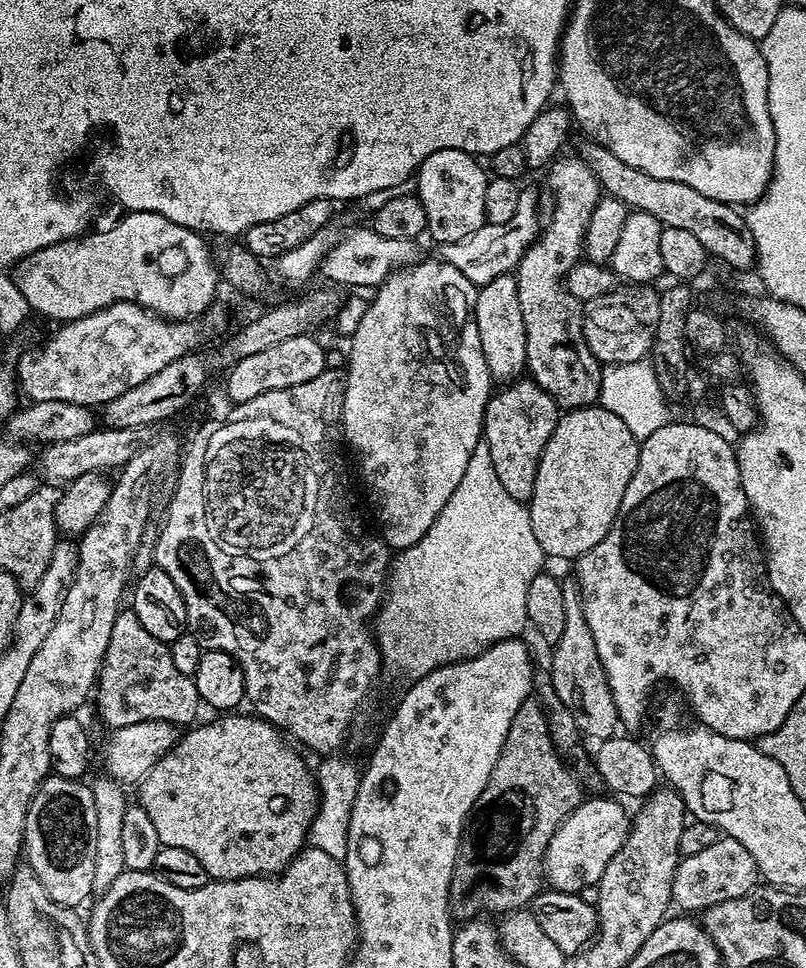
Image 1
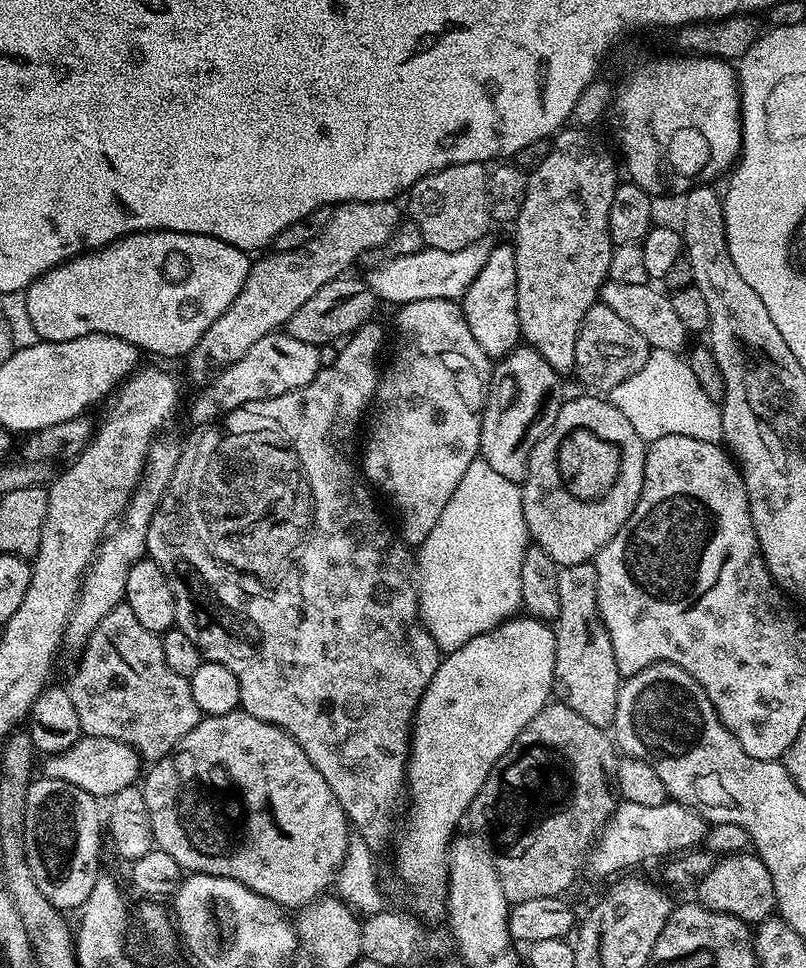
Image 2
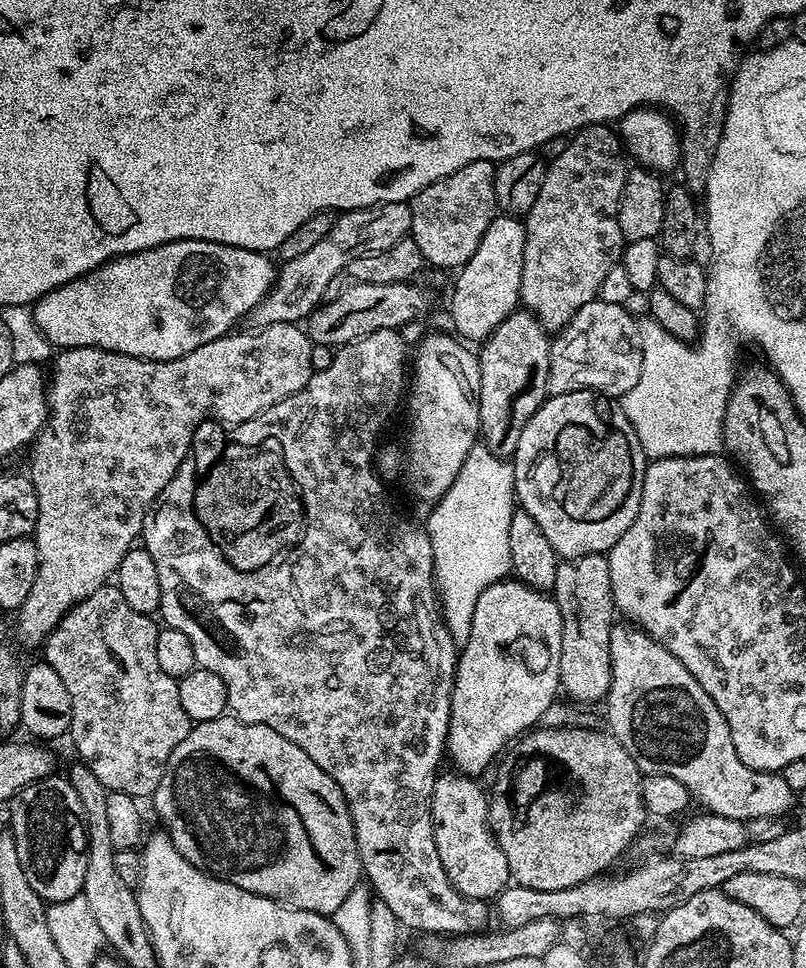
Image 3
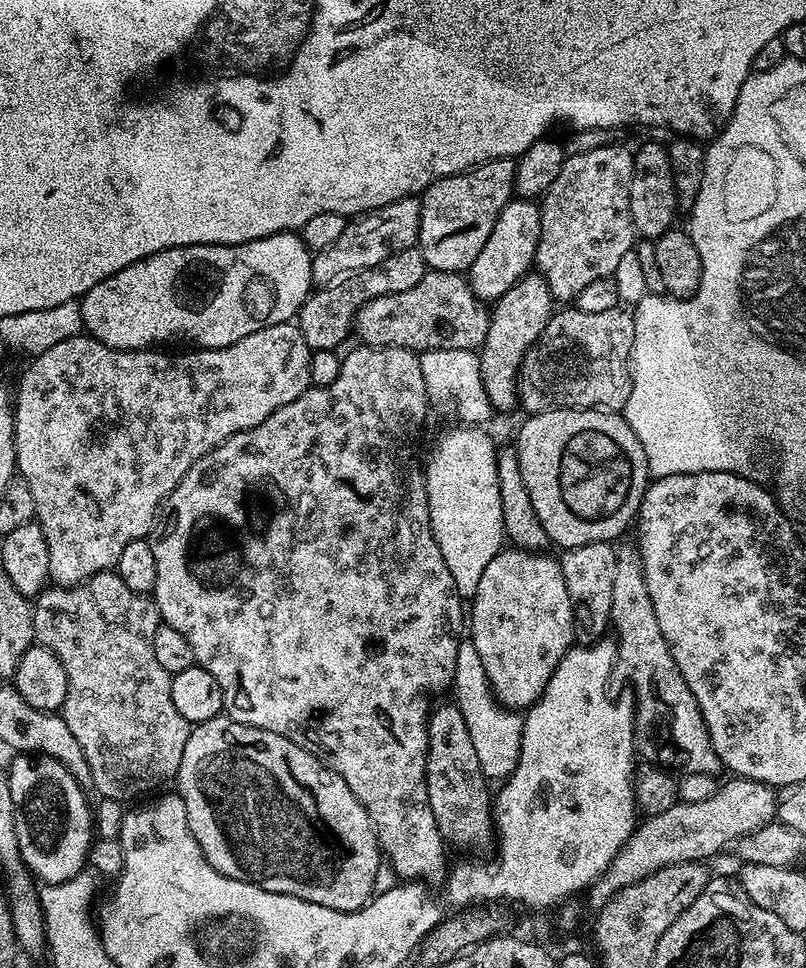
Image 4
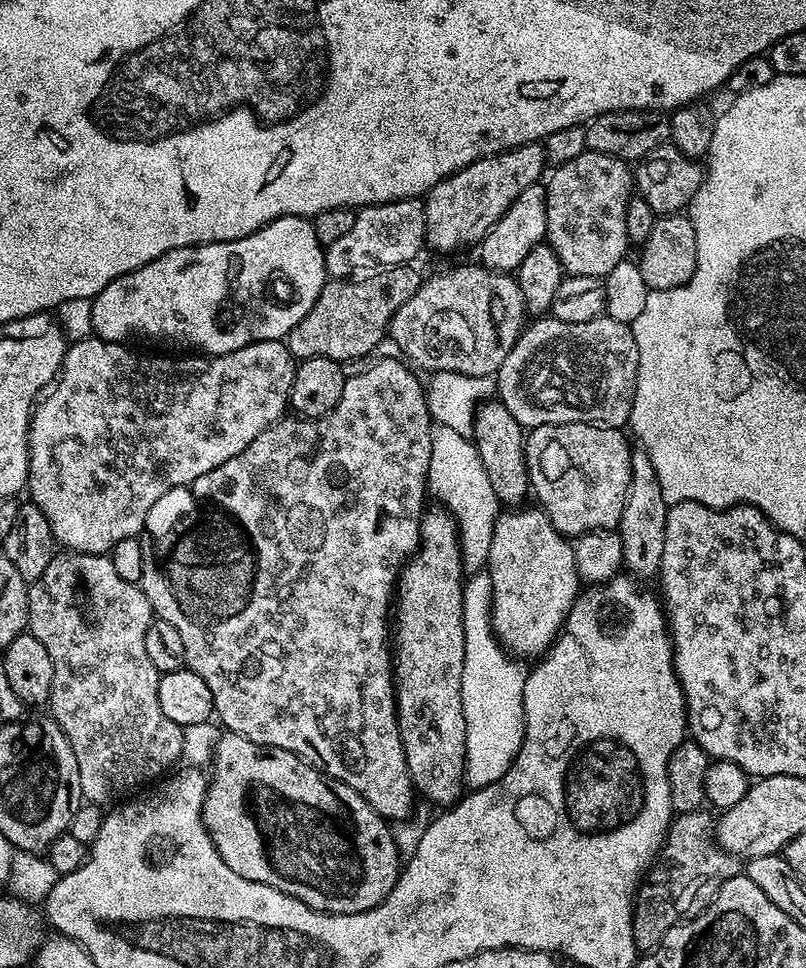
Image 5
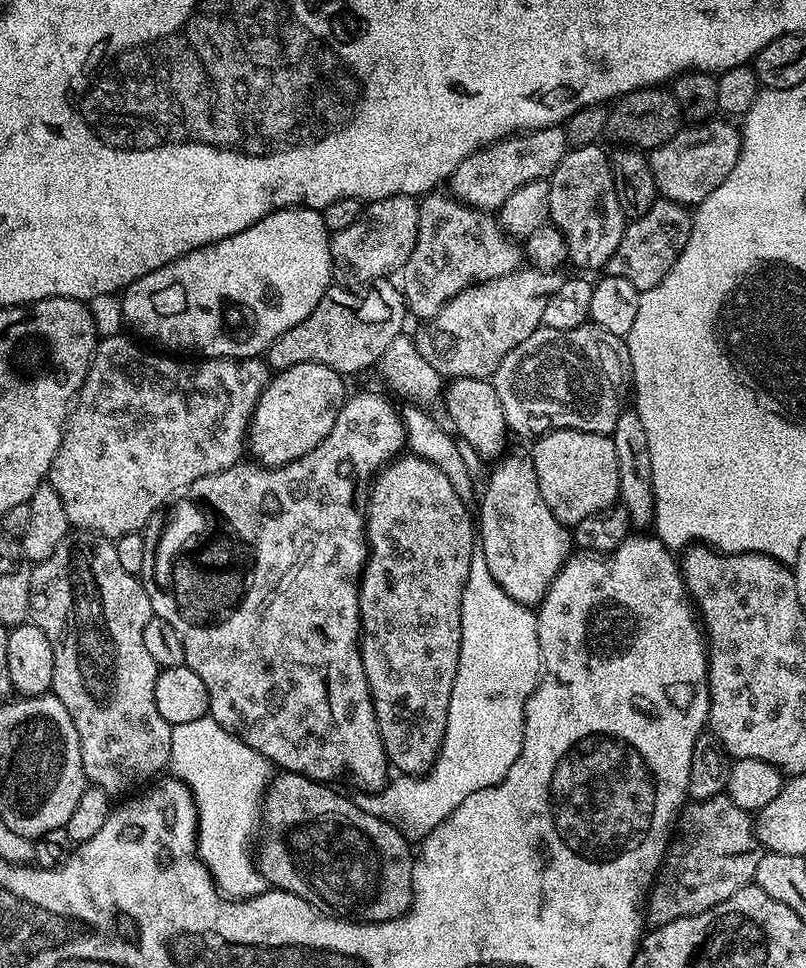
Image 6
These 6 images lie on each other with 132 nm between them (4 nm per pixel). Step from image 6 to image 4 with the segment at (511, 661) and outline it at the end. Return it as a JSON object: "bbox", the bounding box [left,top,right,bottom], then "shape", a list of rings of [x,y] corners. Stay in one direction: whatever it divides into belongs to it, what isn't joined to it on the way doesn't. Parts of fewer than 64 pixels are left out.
{"bbox":[452,642,524,778],"shape":[[[470,642],[461,643],[458,650],[452,688],[454,693],[456,692],[454,702],[458,710],[462,710],[462,718],[466,720],[466,730],[470,730],[470,742],[474,742],[478,750],[478,762],[485,777],[506,778],[514,771],[516,762],[520,758],[524,718],[519,711],[505,708],[492,695],[492,687],[488,684],[486,670],[482,670],[482,660],[478,658],[478,650],[474,650]]]}

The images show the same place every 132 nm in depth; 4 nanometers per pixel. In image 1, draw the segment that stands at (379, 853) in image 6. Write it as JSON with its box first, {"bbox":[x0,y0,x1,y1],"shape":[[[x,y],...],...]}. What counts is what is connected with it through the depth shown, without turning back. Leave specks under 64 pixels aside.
{"bbox":[138,714,320,880],"shape":[[[228,714],[223,717],[221,724],[204,724],[201,728],[192,726],[188,732],[179,737],[176,745],[157,762],[146,774],[146,778],[138,785],[138,803],[144,807],[146,814],[154,821],[154,827],[163,846],[178,846],[178,850],[190,850],[206,866],[206,874],[212,880],[237,880],[247,876],[266,876],[269,874],[279,874],[284,871],[284,867],[300,855],[308,840],[308,831],[312,829],[312,823],[316,817],[316,812],[320,809],[320,789],[316,786],[316,778],[313,769],[308,769],[308,764],[295,752],[297,749],[282,735],[280,729],[266,720],[261,720],[255,714],[248,716],[236,716],[240,714]]]}

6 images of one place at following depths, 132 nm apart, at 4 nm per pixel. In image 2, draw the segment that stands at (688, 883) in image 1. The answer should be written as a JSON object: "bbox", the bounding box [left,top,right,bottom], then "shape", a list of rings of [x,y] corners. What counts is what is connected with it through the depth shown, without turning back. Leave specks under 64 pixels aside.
{"bbox":[695,851,776,926],"shape":[[[751,851],[736,852],[733,856],[719,857],[712,868],[695,885],[695,899],[705,908],[737,916],[750,926],[759,925],[776,912],[776,895],[770,870],[760,861],[760,857]]]}

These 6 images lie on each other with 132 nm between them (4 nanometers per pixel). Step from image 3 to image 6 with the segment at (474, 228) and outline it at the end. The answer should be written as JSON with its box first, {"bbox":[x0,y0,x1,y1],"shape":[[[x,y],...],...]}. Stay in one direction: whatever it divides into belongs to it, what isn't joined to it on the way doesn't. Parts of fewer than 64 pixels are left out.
{"bbox":[450,126,569,213],"shape":[[[560,126],[534,128],[523,134],[509,136],[507,140],[498,140],[495,144],[489,144],[488,147],[480,148],[474,154],[470,154],[470,158],[466,158],[456,167],[450,178],[451,195],[464,204],[469,204],[472,208],[480,208],[483,212],[495,213],[506,202],[506,198],[510,198],[510,194],[514,194],[514,190],[526,186],[526,182],[534,182],[551,176],[558,166],[558,162],[562,162],[562,158],[568,152],[569,147],[568,136],[563,127]]]}

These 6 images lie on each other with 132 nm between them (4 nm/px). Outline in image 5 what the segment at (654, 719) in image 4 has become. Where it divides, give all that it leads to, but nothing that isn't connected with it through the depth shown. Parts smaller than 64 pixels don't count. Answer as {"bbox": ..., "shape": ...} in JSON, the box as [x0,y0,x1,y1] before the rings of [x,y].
{"bbox":[618,447,669,577],"shape":[[[633,447],[630,458],[630,490],[622,506],[622,518],[618,525],[624,568],[633,577],[655,577],[659,573],[662,550],[666,547],[666,514],[669,507],[666,498],[662,498],[662,486],[658,486],[658,474],[654,474],[654,462],[650,462],[650,454],[646,454],[642,447]]]}

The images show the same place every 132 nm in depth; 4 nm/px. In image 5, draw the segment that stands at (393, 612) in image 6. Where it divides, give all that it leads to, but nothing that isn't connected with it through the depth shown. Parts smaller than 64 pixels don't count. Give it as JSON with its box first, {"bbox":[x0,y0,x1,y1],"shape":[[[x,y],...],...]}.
{"bbox":[394,506,466,806],"shape":[[[443,506],[429,507],[420,517],[420,546],[401,568],[394,589],[394,687],[398,730],[412,787],[423,799],[425,796],[430,803],[439,806],[455,804],[466,792],[466,714],[462,710],[462,594],[465,579],[456,520]]]}

